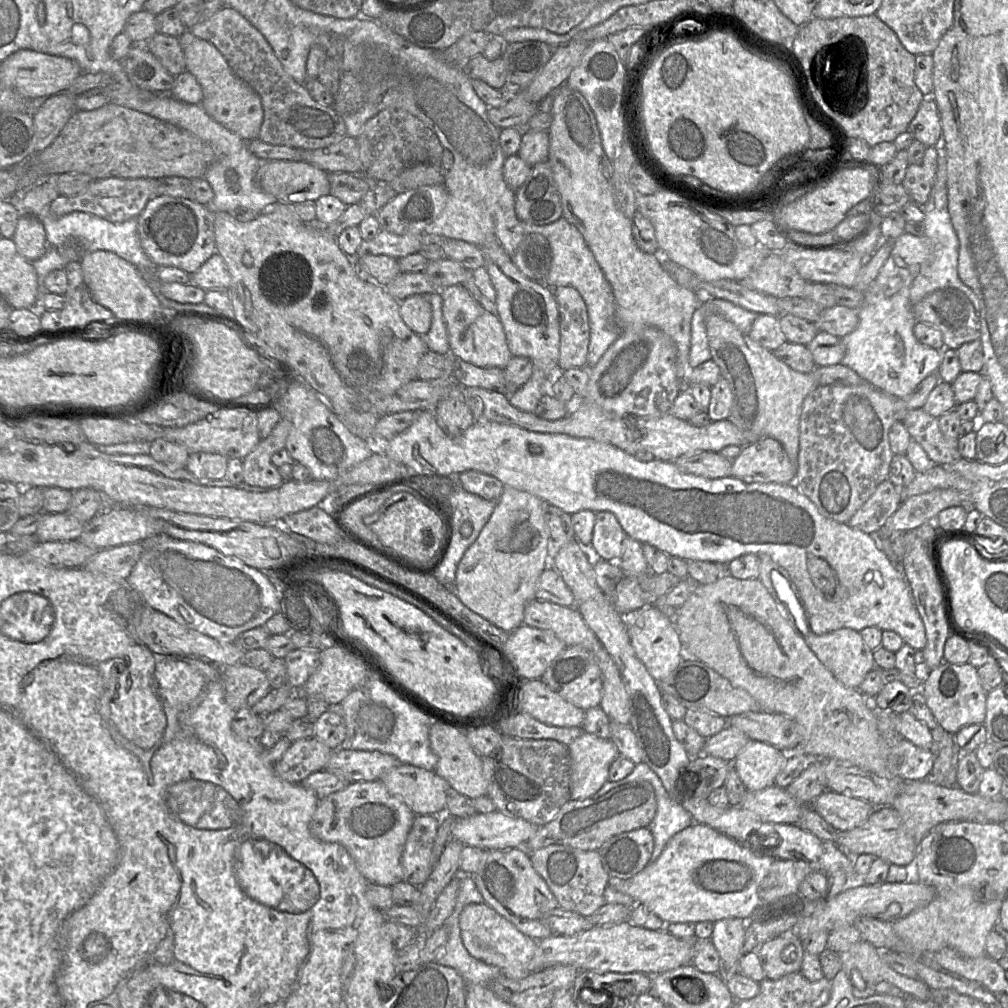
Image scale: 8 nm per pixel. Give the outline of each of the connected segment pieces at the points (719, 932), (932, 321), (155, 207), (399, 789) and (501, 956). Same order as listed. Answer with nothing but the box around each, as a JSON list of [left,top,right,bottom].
[[711,918,746,972],[913,287,980,350],[137,197,216,274],[380,763,451,815],[459,904,538,980]]

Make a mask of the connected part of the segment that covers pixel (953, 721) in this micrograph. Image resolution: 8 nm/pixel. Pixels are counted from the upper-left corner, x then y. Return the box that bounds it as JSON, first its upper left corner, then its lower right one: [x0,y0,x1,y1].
[921,661,988,735]

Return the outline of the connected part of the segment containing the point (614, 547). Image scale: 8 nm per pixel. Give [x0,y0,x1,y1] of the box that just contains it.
[591,511,627,562]

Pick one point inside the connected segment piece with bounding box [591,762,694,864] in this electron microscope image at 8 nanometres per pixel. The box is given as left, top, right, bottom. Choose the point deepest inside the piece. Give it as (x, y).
(671, 818)

